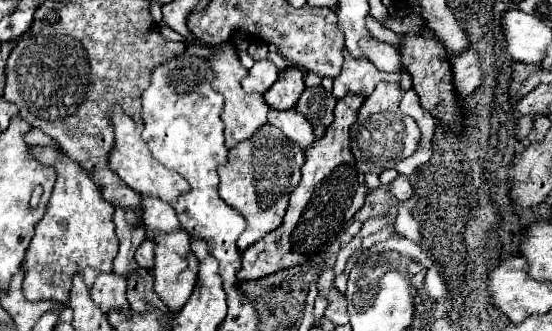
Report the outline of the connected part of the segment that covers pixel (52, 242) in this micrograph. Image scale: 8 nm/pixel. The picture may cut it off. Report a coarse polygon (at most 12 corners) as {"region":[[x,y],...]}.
{"region":[[54,147],[56,185],[26,251],[24,295],[68,303],[112,273],[114,207]]}

